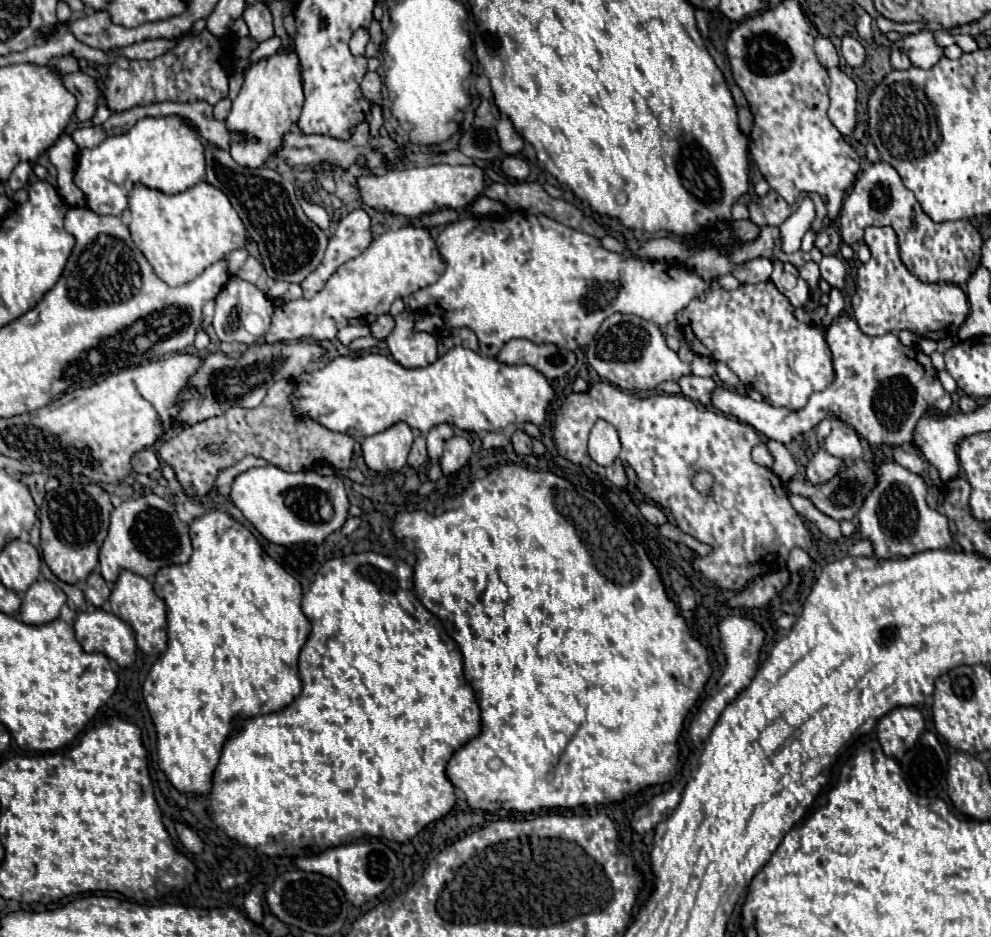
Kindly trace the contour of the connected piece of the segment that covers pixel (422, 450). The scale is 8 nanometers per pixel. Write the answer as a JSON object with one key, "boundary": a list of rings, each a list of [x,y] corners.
{"boundary":[[[414,433],[414,445],[412,445],[412,451],[408,455],[408,465],[418,469],[422,465],[426,465],[428,461],[428,453],[426,453],[426,437],[422,433]]]}

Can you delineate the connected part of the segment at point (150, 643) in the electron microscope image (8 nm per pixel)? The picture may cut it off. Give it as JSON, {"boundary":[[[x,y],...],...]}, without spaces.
{"boundary":[[[122,571],[112,589],[112,595],[110,595],[110,607],[116,617],[126,621],[134,629],[136,645],[140,651],[144,651],[146,655],[156,655],[156,657],[166,651],[166,641],[168,641],[166,603],[154,593],[154,587],[148,579],[136,575],[132,571]]]}

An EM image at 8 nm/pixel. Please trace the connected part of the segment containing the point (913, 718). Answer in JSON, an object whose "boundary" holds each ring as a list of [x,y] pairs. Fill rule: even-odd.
{"boundary":[[[898,707],[878,721],[878,741],[888,757],[902,759],[924,733],[924,717],[914,707]]]}

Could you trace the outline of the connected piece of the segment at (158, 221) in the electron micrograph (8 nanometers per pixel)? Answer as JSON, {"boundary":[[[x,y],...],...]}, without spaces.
{"boundary":[[[200,181],[192,189],[166,195],[144,185],[130,191],[130,233],[134,243],[144,253],[154,273],[170,287],[186,285],[198,277],[206,267],[224,259],[230,251],[246,247],[246,227],[230,205],[228,197]]]}

